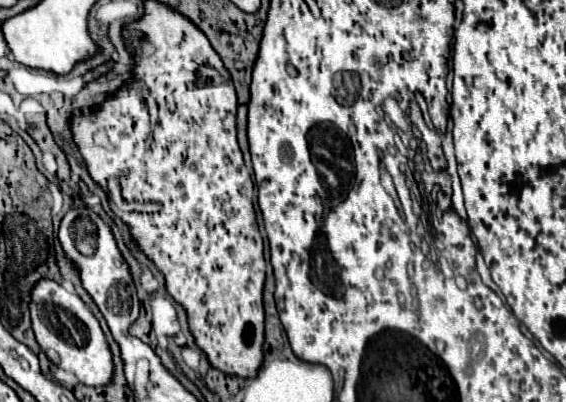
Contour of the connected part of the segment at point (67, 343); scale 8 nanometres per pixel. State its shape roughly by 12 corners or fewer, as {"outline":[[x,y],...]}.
{"outline":[[53,280],[33,288],[35,338],[87,386],[115,368],[99,320]]}

